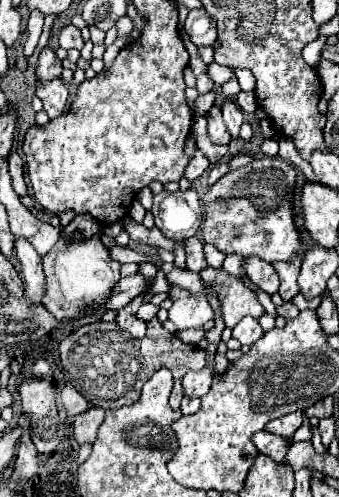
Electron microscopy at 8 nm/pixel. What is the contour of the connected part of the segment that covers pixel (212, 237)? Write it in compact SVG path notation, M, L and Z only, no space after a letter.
M279 156L261 158L249 166L227 172L217 184L207 190L203 198L203 240L225 254L239 254L243 258L259 256L265 262L291 260L281 258L281 254L297 254L301 250L291 204L295 180L295 168Z

